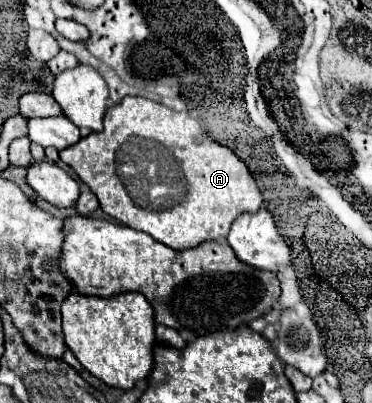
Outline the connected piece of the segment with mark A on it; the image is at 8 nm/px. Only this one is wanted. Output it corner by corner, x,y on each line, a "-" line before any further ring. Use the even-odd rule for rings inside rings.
124,97
120,103
108,107
104,115
104,131
90,133
76,145
62,149
60,159
68,163
92,189
104,213
136,231
150,233
156,241
176,251
196,247
204,241
222,239
228,235
230,225
238,215
256,213
260,209
260,191
244,161
240,161
228,147
206,135
200,123
190,117
190,113
178,113
144,97
-
132,135
150,137
162,143
180,161
182,173
190,183
184,203
160,211
148,211
134,205
114,171
114,153

